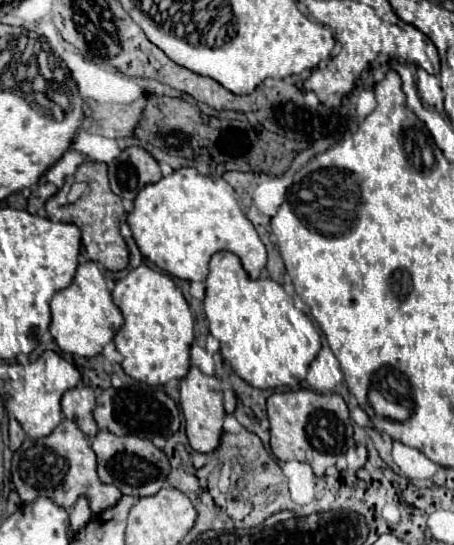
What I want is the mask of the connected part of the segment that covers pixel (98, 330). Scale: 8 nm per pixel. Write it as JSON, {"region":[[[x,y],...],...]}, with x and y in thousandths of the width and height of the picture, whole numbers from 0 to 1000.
{"region":[[[187,479],[170,490],[152,527],[126,534],[112,549],[112,615],[130,640],[152,651],[209,655],[249,622],[249,611],[271,596],[271,578],[244,549],[231,508],[209,479]]]}

